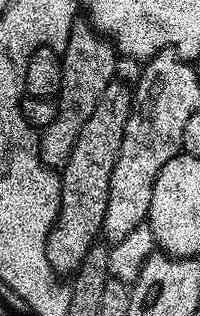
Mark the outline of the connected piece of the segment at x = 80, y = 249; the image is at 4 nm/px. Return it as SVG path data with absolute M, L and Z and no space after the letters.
M114 81L107 85L103 97L99 97L99 105L91 112L91 118L83 125L79 133L79 141L75 141L75 149L71 149L71 157L65 167L60 168L61 208L57 220L49 230L47 245L47 261L58 276L69 277L87 257L87 253L98 242L103 225L103 213L107 213L107 193L111 189L111 169L115 169L115 161L119 157L119 145L123 145L123 129L127 125L127 117L133 108L133 91L130 84Z

